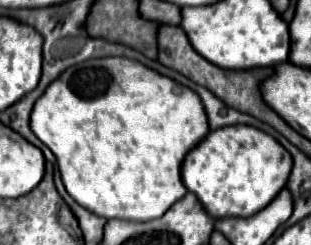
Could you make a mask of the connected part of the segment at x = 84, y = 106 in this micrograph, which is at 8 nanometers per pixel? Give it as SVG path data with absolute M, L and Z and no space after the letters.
M107 56L67 68L49 84L33 106L31 130L55 154L63 184L77 204L107 220L121 218L147 222L161 218L187 194L181 180L181 162L185 154L207 136L209 124L203 102L191 88L161 76L135 60Z

